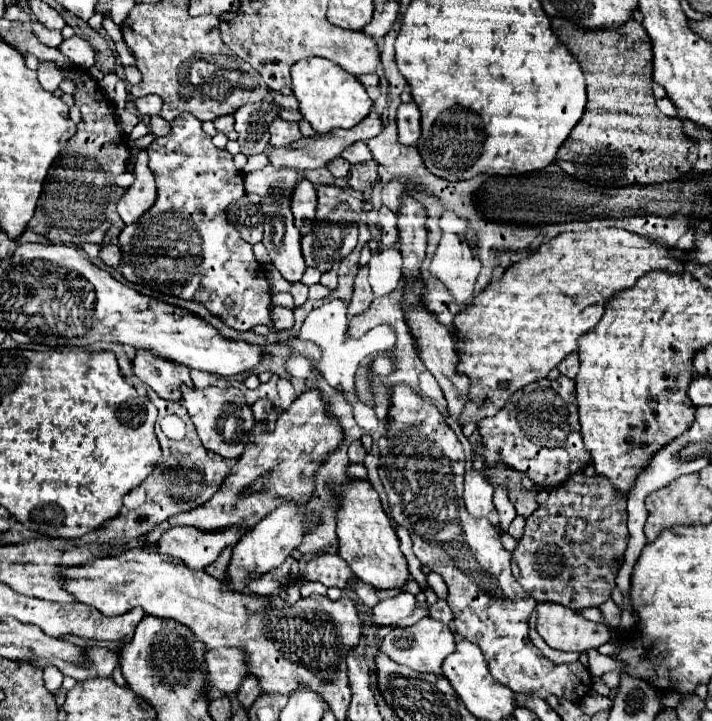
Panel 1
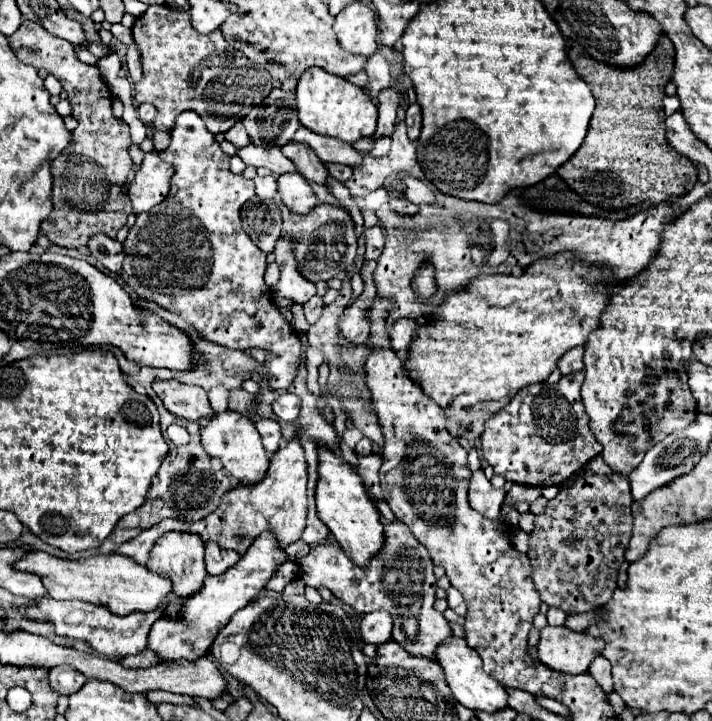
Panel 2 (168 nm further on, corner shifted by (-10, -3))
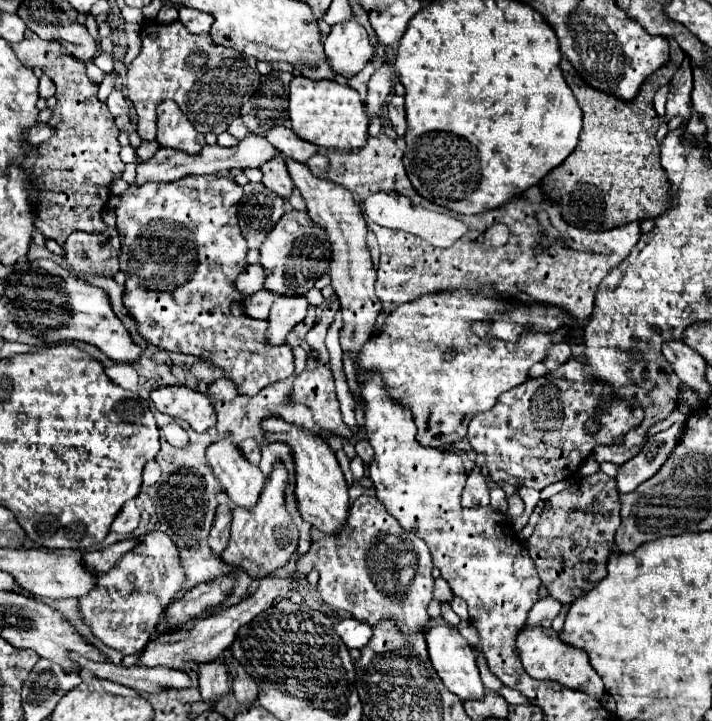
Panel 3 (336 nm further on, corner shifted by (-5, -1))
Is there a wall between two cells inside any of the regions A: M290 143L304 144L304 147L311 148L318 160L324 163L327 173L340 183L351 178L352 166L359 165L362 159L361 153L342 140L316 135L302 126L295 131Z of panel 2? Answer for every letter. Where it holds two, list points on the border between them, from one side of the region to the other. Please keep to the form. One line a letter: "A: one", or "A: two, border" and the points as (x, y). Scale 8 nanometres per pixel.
A: two, border (324, 164), (327, 162), (338, 162), (351, 167)

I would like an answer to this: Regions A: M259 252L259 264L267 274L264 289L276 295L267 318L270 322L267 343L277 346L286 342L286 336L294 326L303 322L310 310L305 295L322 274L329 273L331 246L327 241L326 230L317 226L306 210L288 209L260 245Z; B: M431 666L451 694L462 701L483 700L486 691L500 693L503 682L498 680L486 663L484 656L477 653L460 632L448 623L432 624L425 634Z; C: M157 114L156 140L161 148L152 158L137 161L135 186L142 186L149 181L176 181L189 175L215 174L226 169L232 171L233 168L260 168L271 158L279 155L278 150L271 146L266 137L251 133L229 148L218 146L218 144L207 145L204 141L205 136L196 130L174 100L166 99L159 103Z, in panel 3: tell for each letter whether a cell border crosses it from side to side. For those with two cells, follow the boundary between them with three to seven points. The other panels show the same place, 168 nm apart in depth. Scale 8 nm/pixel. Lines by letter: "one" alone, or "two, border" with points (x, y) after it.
A: two, border (276, 295), (278, 293), (304, 295)
B: two, border (476, 652), (480, 679), (487, 690)
C: two, border (206, 145), (195, 154), (161, 147)

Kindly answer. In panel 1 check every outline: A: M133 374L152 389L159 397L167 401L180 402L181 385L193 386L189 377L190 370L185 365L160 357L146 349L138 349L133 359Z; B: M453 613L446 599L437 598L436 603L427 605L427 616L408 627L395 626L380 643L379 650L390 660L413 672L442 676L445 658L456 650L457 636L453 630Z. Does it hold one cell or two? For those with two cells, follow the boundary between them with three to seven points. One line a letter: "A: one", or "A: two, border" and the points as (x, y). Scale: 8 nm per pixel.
A: one
B: two, border (426, 618), (439, 620), (452, 627)

